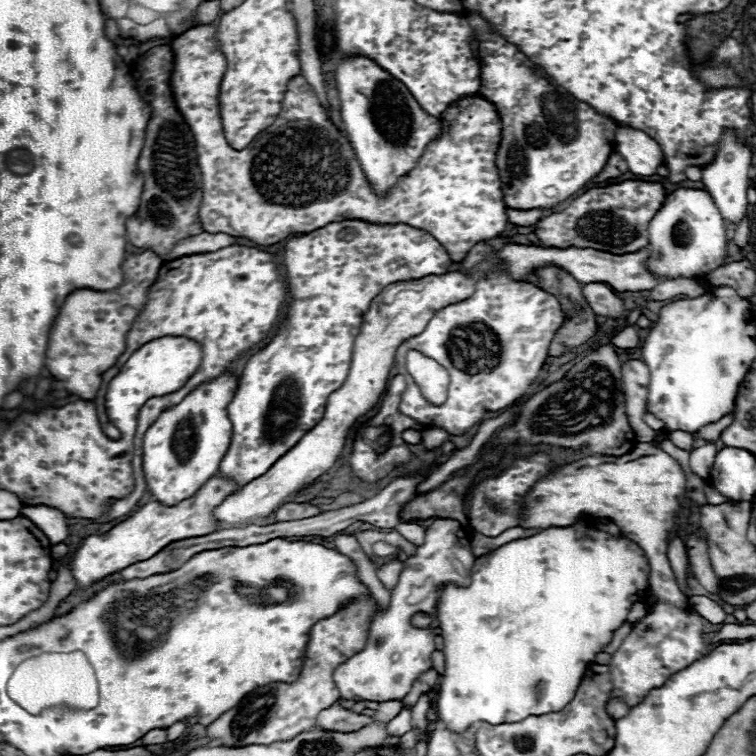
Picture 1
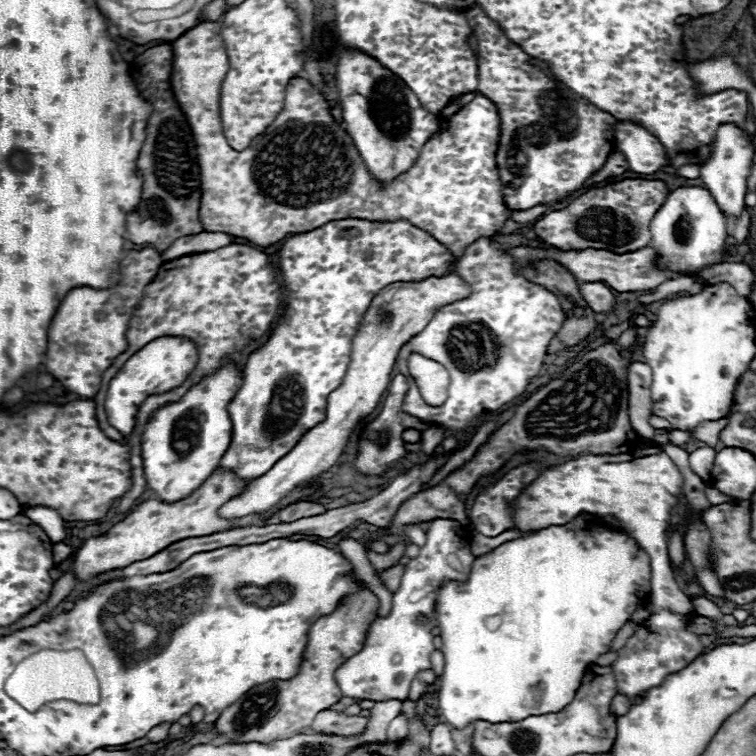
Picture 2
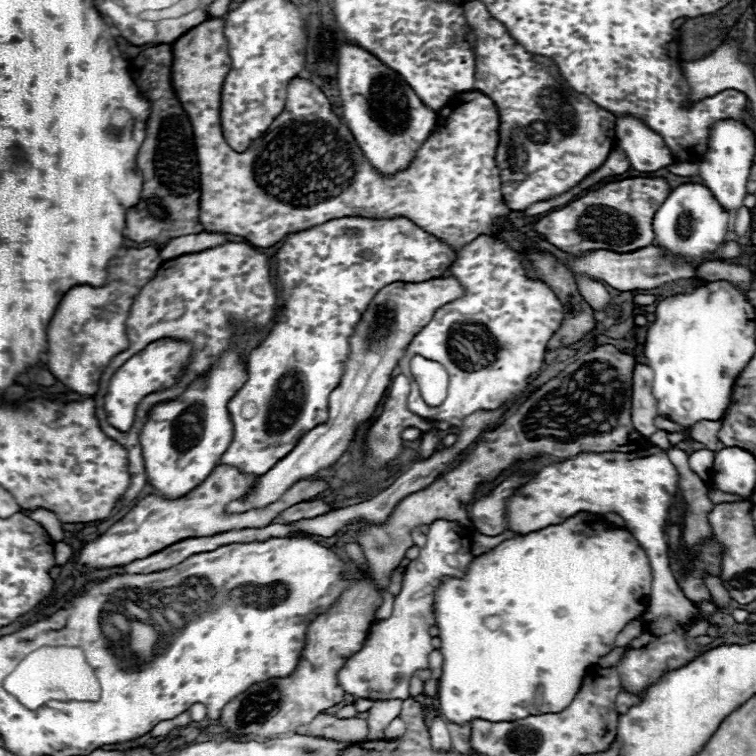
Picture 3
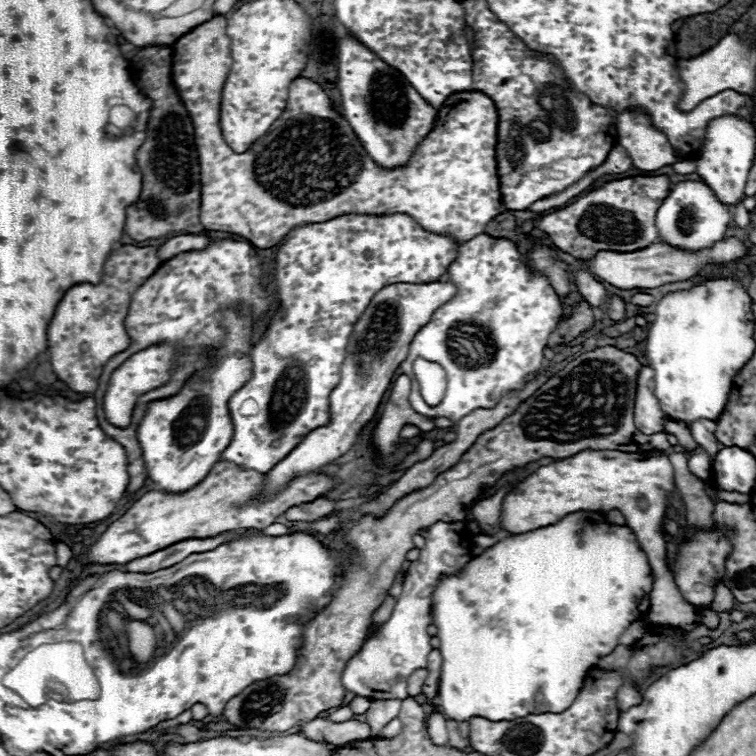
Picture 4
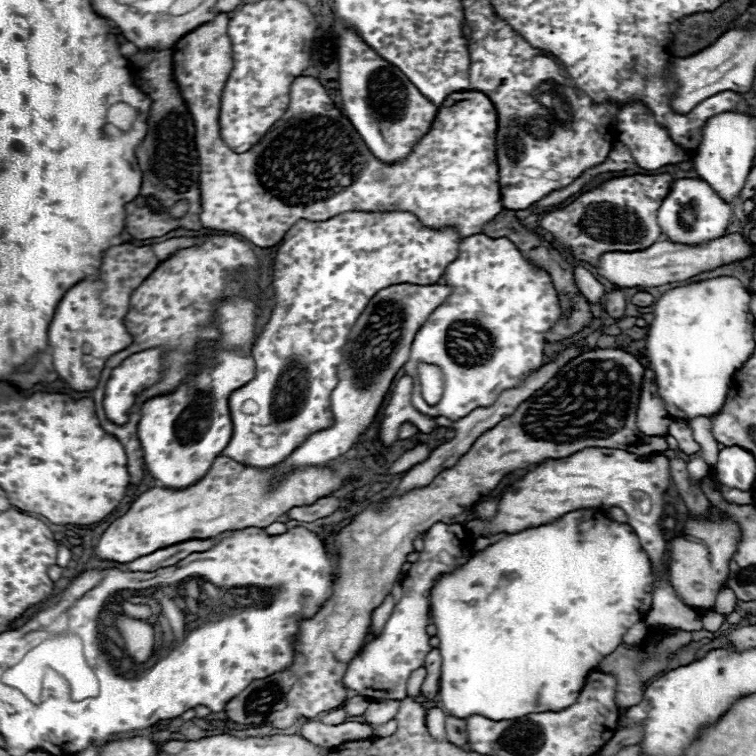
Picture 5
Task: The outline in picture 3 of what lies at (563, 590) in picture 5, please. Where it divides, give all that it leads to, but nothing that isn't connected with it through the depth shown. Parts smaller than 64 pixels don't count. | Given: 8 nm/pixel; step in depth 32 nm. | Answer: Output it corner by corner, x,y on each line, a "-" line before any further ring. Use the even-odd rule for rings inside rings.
578,512
576,516
568,518
562,524
546,526
542,530
516,536
510,540
504,540
490,552
476,556
462,580
450,578
444,580
436,588
434,596
434,614
436,614
436,626
440,630
440,652
444,656
444,666
442,666
442,676
438,680
438,700
440,700
440,716
446,722
452,724
468,724
476,718
488,720
488,722
514,722
532,714
546,714
546,712
562,712
578,694
582,686
582,678
586,674
586,668
590,664
596,664
600,656
608,654
614,648
614,640
618,632
634,620
640,612
646,610
648,606
648,596
650,596
650,584
652,584
652,572
650,572
650,562
646,552
638,546
636,538
626,530
626,528
610,528
602,516
594,516
590,512

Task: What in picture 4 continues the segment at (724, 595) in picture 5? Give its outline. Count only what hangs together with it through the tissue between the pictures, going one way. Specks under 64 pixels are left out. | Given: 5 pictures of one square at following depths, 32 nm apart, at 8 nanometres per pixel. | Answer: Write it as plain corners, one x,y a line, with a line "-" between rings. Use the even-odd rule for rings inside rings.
716,582
712,608
714,608
716,612
728,612
728,610
732,610
732,604
734,604
734,602
736,602
736,600
734,600
732,592
730,592
722,582

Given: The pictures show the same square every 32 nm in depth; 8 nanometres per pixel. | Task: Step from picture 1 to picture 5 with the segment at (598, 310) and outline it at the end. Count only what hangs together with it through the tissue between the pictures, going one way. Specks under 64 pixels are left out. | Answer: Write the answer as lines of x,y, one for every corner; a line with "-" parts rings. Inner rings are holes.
578,266
574,268
574,278
576,278
576,286
582,292
582,296
590,302
590,304
602,304
606,290
604,286
594,278
592,272
588,272
586,268

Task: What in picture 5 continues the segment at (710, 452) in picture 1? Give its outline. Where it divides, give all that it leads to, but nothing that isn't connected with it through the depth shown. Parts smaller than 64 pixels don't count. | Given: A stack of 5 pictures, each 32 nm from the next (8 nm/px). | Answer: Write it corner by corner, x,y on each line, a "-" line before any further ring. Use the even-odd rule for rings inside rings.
694,454
690,460
688,460
688,474
692,480
702,480
710,474
710,466
706,464
706,460
700,456
700,454

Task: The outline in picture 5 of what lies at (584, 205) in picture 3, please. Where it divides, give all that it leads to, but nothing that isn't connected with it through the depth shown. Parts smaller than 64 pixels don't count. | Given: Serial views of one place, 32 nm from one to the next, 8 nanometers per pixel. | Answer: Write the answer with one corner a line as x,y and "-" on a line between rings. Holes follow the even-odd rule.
636,174
612,178
594,190
582,192
570,204
552,208
550,214
544,214
540,218
540,228
550,232
564,250
572,252
576,260
584,260
590,264
594,264
602,252
644,250
662,238
656,214
660,208
660,200
668,196
670,186
670,174

